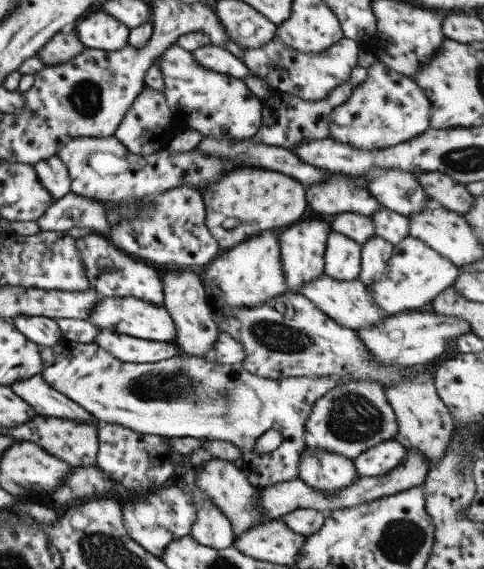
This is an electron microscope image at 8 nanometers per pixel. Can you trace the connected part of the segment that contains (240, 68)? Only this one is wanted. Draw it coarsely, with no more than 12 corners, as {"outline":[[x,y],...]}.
{"outline":[[208,44],[192,54],[202,66],[241,80],[251,74],[244,62]]}

